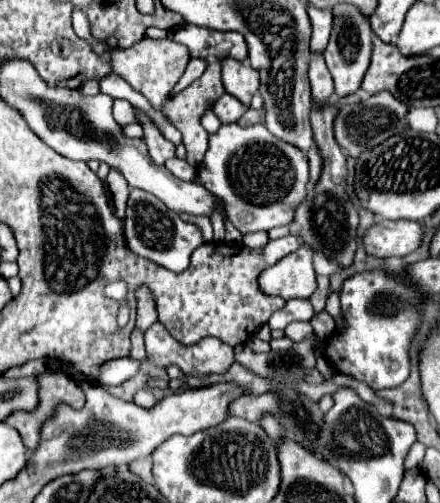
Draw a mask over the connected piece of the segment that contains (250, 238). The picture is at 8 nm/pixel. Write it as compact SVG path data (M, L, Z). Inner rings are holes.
M255 232L255 234L245 234L243 236L243 244L247 248L263 248L267 242L269 242L269 238L267 238L265 232Z

